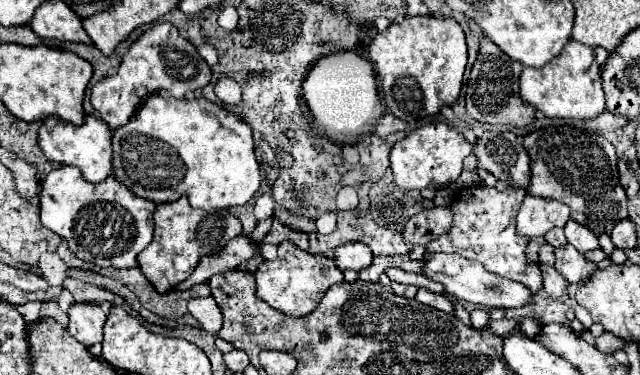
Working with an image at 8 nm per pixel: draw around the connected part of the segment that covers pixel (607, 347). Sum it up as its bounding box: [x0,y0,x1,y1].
[596,332,624,352]

